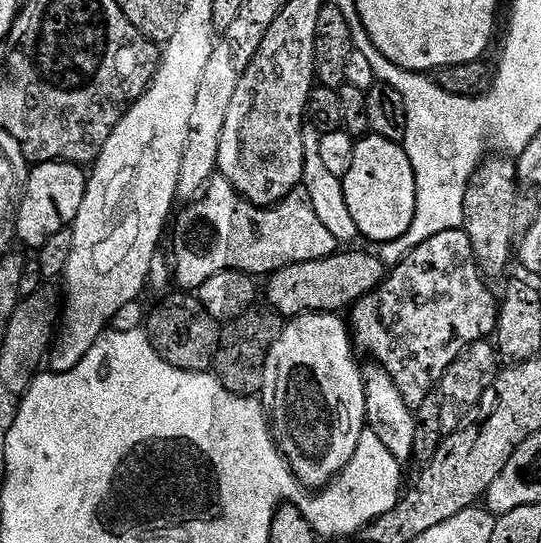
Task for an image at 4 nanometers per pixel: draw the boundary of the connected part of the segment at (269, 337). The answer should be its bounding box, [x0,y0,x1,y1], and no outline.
[213,308,284,398]

